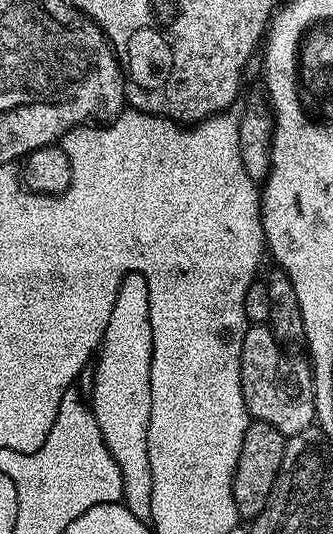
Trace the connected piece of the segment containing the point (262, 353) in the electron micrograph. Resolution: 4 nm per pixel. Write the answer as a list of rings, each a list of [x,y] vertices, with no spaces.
[[[255,324],[247,327],[244,342],[240,350],[240,386],[244,394],[246,408],[255,421],[270,424],[289,438],[298,432],[307,431],[315,423],[314,414],[314,369],[309,359],[302,356],[285,356],[283,345],[279,344],[270,333],[266,324]]]

